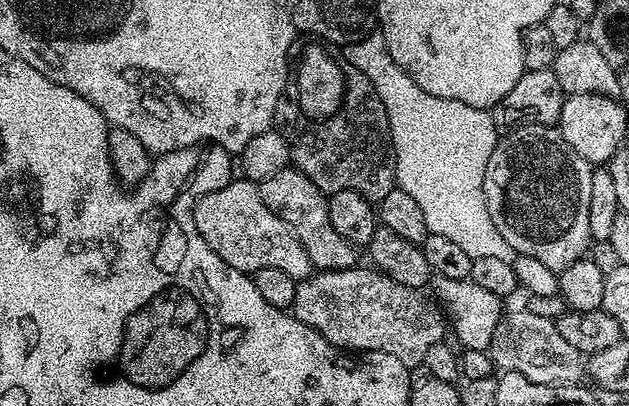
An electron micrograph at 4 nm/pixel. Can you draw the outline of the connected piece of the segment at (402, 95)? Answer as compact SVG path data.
M379 31L353 40L347 49L347 64L370 79L378 91L378 99L382 99L382 107L386 107L396 159L396 184L418 203L429 233L446 235L446 239L463 247L472 258L511 261L514 250L502 239L502 231L494 227L484 194L486 163L498 140L491 112L422 91L422 87L390 59Z

